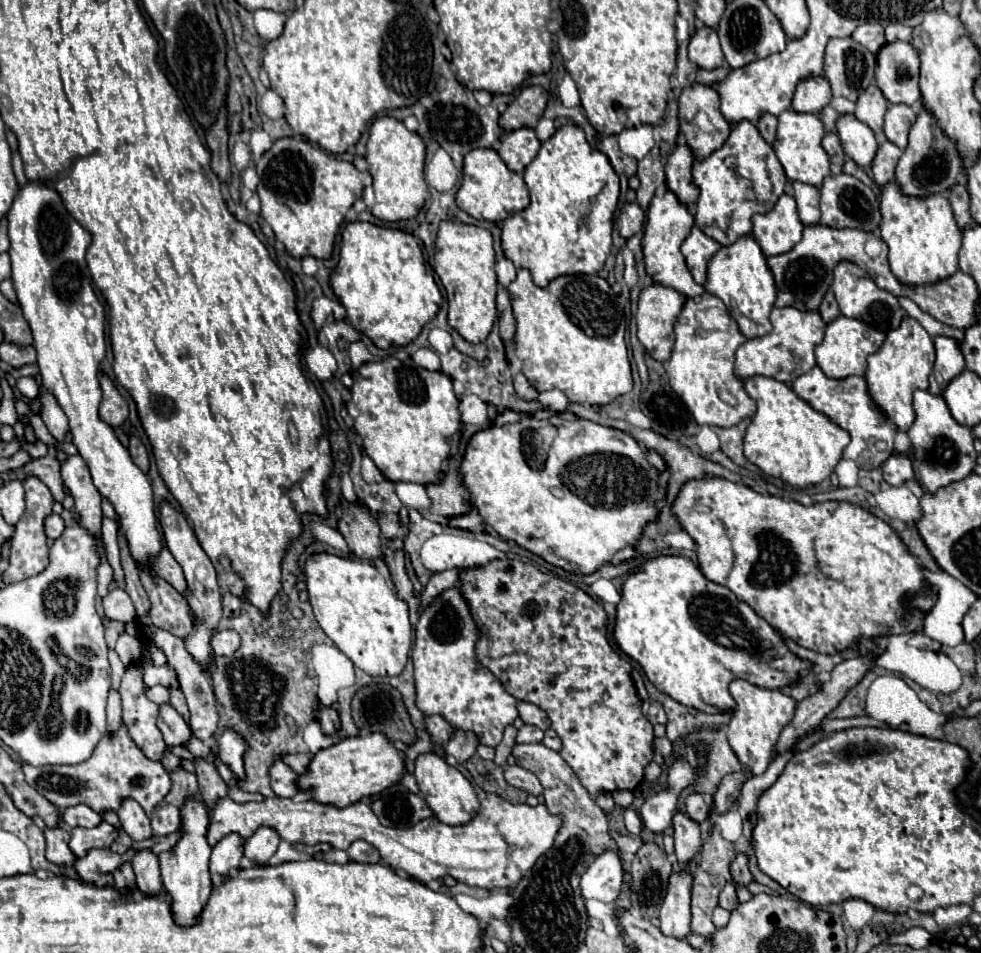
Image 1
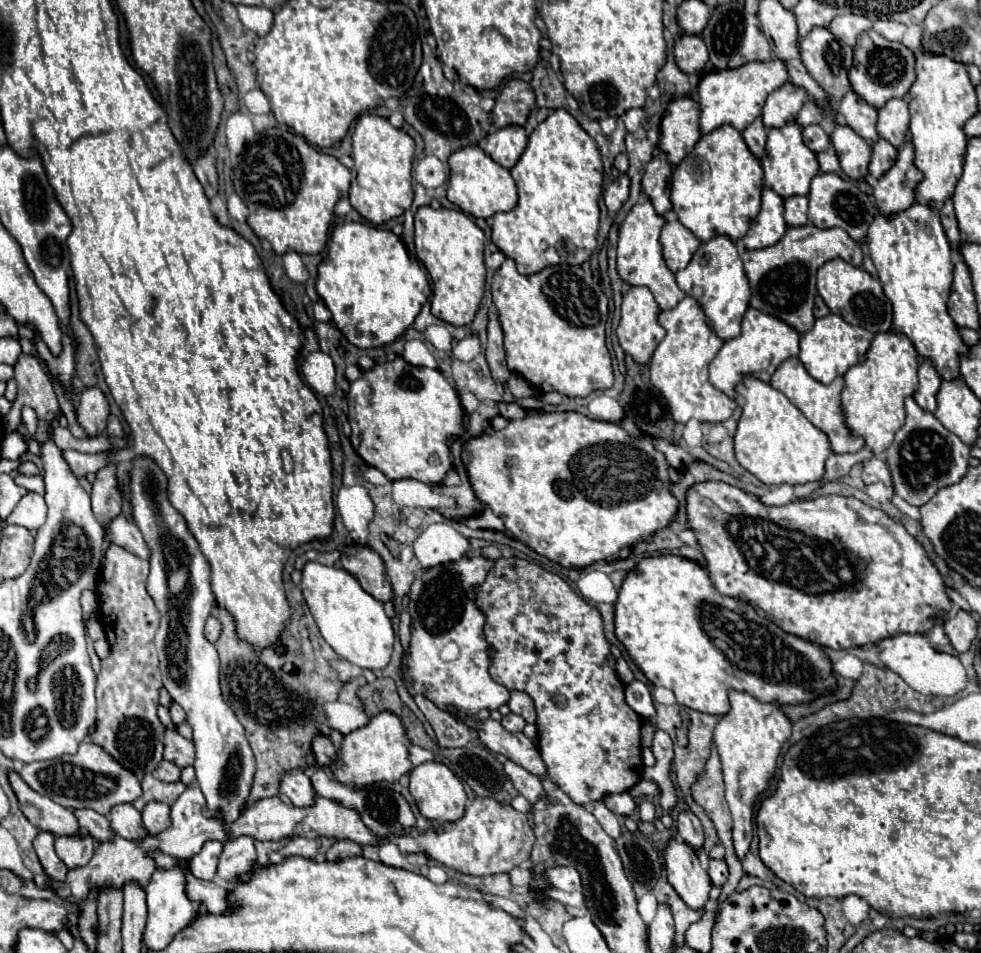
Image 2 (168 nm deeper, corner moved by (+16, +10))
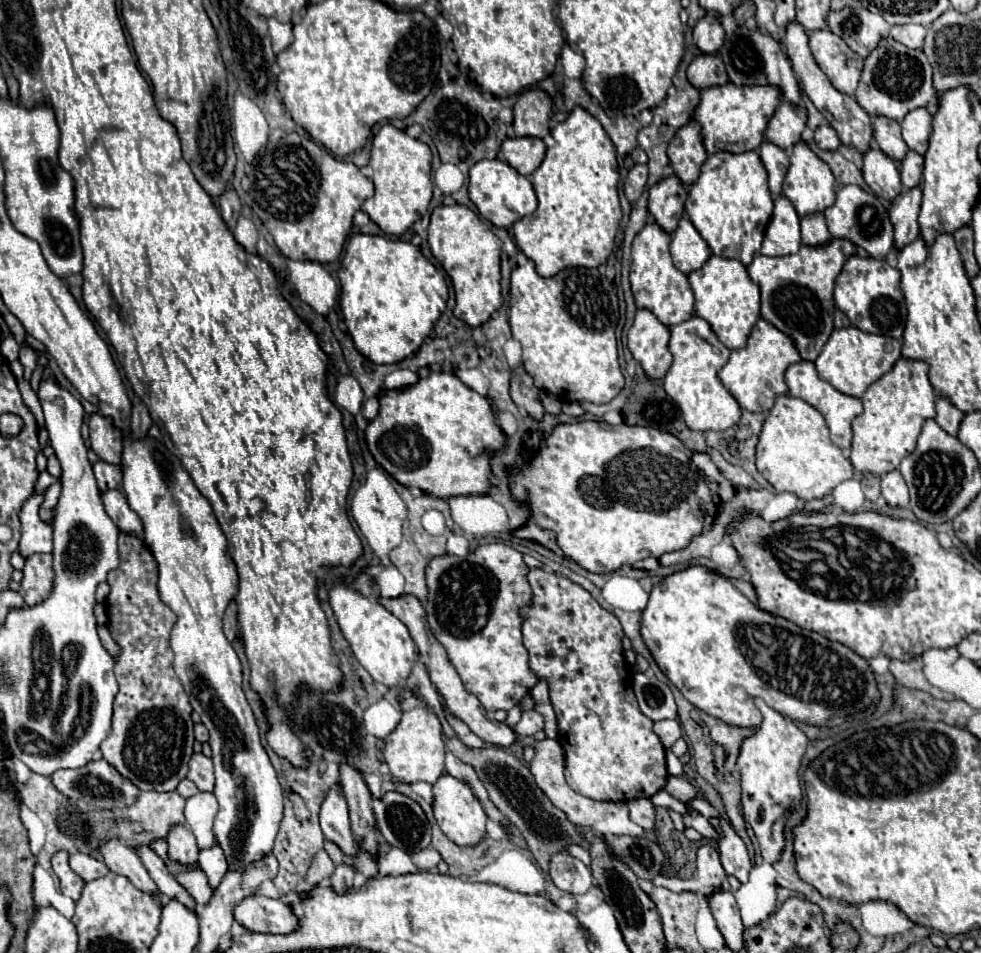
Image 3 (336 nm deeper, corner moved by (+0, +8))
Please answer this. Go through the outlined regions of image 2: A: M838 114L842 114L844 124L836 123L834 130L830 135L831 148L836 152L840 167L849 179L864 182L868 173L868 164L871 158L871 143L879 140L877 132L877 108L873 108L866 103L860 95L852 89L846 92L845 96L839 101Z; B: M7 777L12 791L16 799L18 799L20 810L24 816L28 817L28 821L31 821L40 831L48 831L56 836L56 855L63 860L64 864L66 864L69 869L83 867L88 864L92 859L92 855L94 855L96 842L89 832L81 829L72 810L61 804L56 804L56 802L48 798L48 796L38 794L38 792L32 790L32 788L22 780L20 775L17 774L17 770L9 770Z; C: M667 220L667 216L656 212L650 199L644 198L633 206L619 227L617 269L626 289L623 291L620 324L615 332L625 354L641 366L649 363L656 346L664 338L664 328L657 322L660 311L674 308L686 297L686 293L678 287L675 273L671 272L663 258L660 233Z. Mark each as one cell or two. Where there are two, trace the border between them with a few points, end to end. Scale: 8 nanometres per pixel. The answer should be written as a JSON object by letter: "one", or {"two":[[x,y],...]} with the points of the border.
{"A":{"two":[[844,124],[849,125],[870,143]]},"B":{"two":[[80,828],[74,834],[56,836]]},"C":{"two":[[626,286],[645,285],[661,309]]}}

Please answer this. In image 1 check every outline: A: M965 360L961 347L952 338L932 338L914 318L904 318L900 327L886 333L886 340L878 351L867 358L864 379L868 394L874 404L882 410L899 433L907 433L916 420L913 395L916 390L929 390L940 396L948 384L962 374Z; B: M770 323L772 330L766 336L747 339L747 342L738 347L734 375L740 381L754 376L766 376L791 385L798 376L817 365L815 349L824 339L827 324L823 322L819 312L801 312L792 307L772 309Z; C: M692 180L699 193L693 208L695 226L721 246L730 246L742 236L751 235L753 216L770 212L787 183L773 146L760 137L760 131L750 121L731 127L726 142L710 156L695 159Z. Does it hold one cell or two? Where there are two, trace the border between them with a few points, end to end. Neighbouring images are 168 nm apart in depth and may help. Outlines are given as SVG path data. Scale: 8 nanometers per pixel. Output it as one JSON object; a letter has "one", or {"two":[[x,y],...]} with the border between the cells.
{"A":{"two":[[933,338],[934,361],[932,369],[928,374],[929,389]]},"B":"one","C":"one"}

